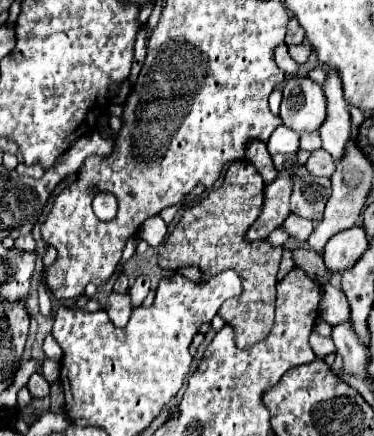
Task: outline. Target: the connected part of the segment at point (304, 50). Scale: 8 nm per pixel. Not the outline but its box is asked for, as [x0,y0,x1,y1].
[289,42,311,64]

